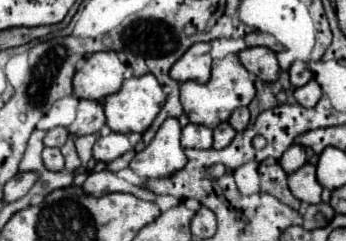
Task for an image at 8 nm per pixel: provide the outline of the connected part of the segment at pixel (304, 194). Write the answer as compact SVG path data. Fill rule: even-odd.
M306 163L292 175L288 175L288 187L292 195L304 203L320 203L322 185L316 179L316 167L312 163Z

